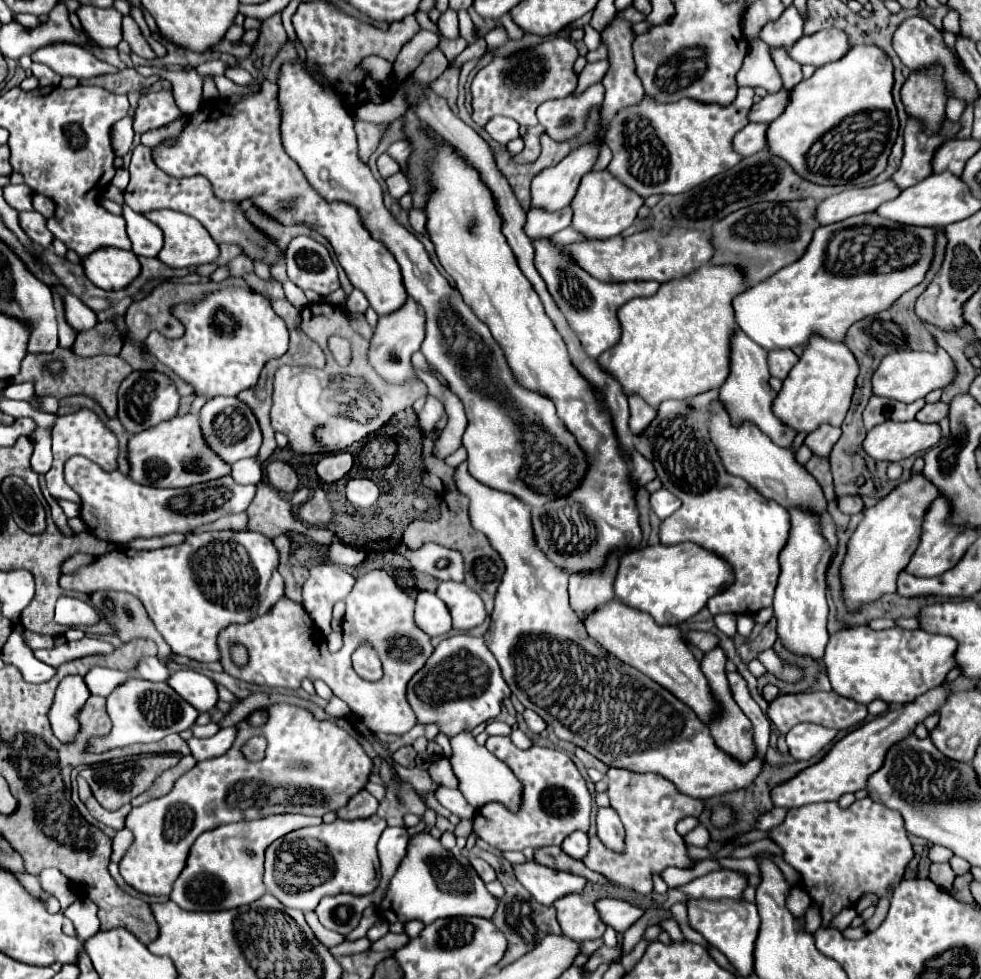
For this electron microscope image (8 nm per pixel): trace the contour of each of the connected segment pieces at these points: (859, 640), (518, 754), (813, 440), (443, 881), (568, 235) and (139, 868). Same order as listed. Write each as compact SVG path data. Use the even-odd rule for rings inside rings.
M868 626L840 630L830 636L824 664L832 688L846 698L870 704L880 698L888 704L908 704L928 690L940 686L956 666L956 640L922 630L872 630Z
M490 736L486 740L486 748L500 758L502 762L508 764L508 768L514 772L514 776L522 784L522 802L516 812L508 812L504 804L488 802L474 814L474 834L488 842L490 846L498 850L524 850L524 848L538 848L538 846L548 846L548 844L562 844L562 840L572 834L574 830L584 830L588 832L590 826L590 792L586 788L586 782L582 774L578 772L576 764L560 750L554 748L542 748L542 746L532 746L530 750L518 750L508 736Z
M824 424L818 430L814 430L812 434L808 434L806 440L804 440L804 444L812 450L814 456L820 456L820 458L828 460L828 452L832 452L832 448L840 440L840 436L842 436L840 428Z
M416 834L408 846L408 854L390 880L388 892L380 904L380 918L390 924L410 920L432 924L438 918L450 916L492 918L496 904L498 900L486 890L484 882L464 854L444 850L440 840L434 840L430 834Z
M571 226L556 233L552 238L557 246L564 246L577 241L587 240L585 236L579 235Z
M290 704L268 706L268 714L268 722L258 728L252 728L246 722L238 722L238 738L224 756L198 762L192 770L176 780L170 794L132 808L132 812L126 816L126 826L132 830L134 842L122 856L118 866L122 878L134 890L148 896L168 896L176 876L186 864L190 846L202 832L228 822L254 820L270 814L296 812L308 816L324 816L326 812L336 812L338 808L342 808L354 794L358 794L358 790L364 788L364 784L368 782L368 774L372 772L372 758L350 734L346 734L332 722L318 722L312 712ZM254 736L266 738L266 756L260 762L250 762L242 754L242 746Z

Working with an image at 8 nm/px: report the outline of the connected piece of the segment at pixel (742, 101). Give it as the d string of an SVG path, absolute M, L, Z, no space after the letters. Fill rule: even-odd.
M738 88L736 100L728 106L688 98L664 104L644 96L640 104L622 108L608 122L604 142L612 150L612 162L606 170L642 198L688 192L740 162L742 156L732 150L732 138L748 124L752 98L752 88Z

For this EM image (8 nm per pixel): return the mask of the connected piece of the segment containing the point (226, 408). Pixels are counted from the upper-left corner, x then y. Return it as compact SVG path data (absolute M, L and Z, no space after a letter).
M218 396L218 398L208 400L204 408L200 410L200 428L202 428L202 436L208 448L212 448L212 452L216 452L216 456L220 456L226 464L234 464L236 460L256 456L262 444L262 434L260 434L254 414L238 398Z

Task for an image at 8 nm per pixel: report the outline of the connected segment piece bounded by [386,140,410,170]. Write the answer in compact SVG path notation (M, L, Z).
M398 140L398 142L392 142L386 150L386 154L390 154L398 164L402 164L402 170L404 170L404 164L406 164L406 158L410 154L410 146L404 142L404 140Z

